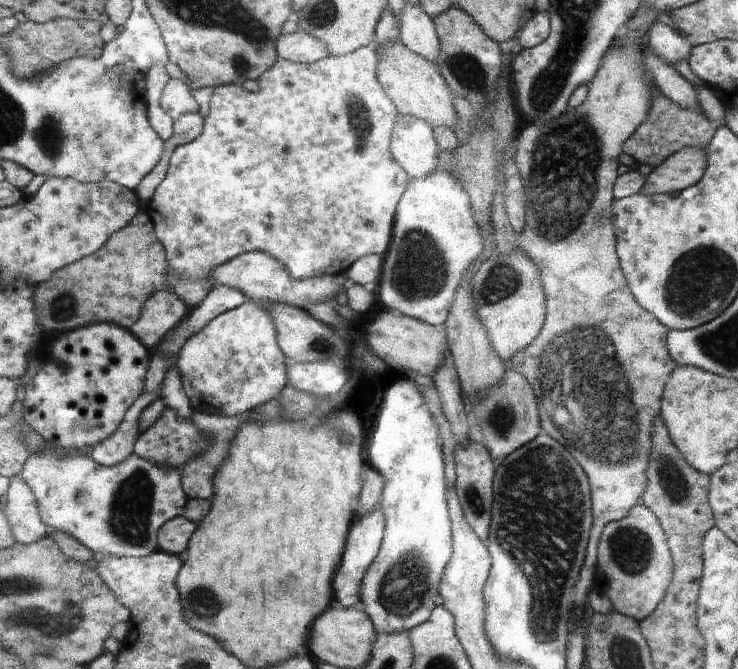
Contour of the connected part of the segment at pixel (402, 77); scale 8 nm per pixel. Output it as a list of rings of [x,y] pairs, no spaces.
[[[398,39],[388,48],[377,48],[381,64],[379,65],[379,79],[385,86],[386,93],[397,106],[398,113],[402,116],[414,116],[424,120],[433,130],[436,128],[453,129],[458,122],[454,109],[453,92],[446,80],[442,77],[441,70],[424,56],[408,50]]]

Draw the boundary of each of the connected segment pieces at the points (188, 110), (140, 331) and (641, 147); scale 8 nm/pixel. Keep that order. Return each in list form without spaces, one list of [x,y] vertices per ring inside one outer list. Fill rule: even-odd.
[[[172,78],[161,100],[162,107],[175,121],[184,115],[198,114],[200,104],[192,94],[192,88],[184,80]]]
[[[162,290],[145,305],[141,320],[131,329],[133,334],[150,350],[162,346],[168,336],[190,316],[192,309],[174,292]]]
[[[658,89],[653,102],[653,110],[649,119],[625,142],[624,148],[628,156],[631,156],[640,165],[654,168],[684,146],[696,146],[696,148],[704,149],[708,147],[712,136],[718,129],[718,122],[710,122],[705,114],[696,112],[696,110],[686,110],[686,108],[676,106]]]

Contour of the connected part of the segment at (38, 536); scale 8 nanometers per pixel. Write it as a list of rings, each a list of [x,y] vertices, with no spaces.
[[[24,476],[13,479],[5,508],[18,543],[36,543],[50,535],[50,528],[40,514],[36,492]]]

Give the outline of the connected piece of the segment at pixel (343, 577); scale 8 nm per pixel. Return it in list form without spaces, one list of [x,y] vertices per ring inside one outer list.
[[[372,510],[354,524],[350,548],[346,548],[346,564],[342,564],[342,572],[338,572],[338,592],[334,592],[336,603],[342,608],[360,606],[362,578],[378,556],[382,534],[384,516],[380,510]]]

